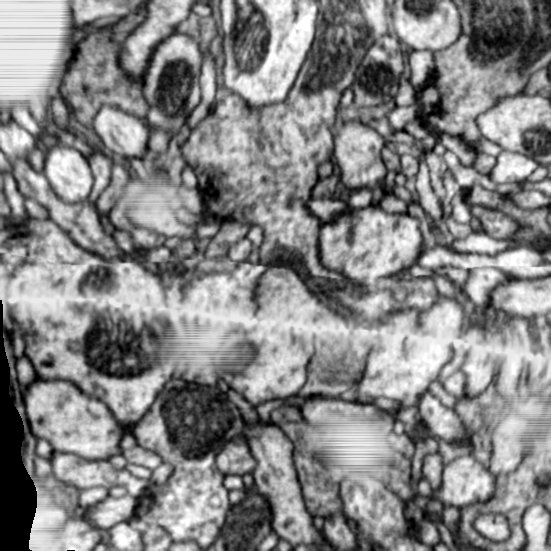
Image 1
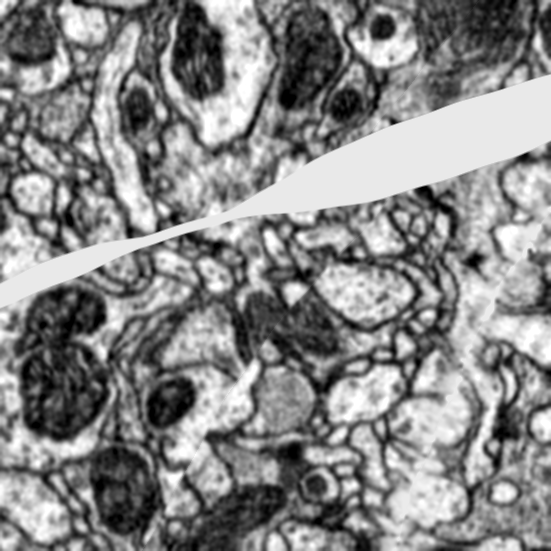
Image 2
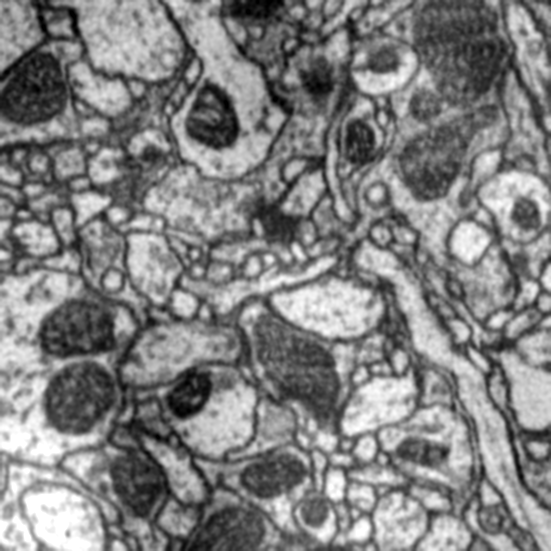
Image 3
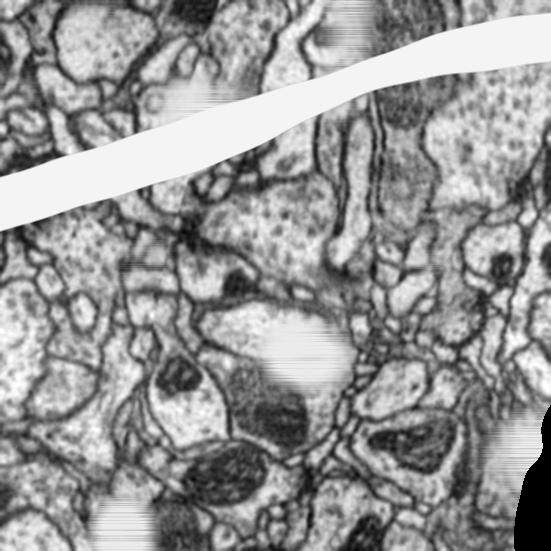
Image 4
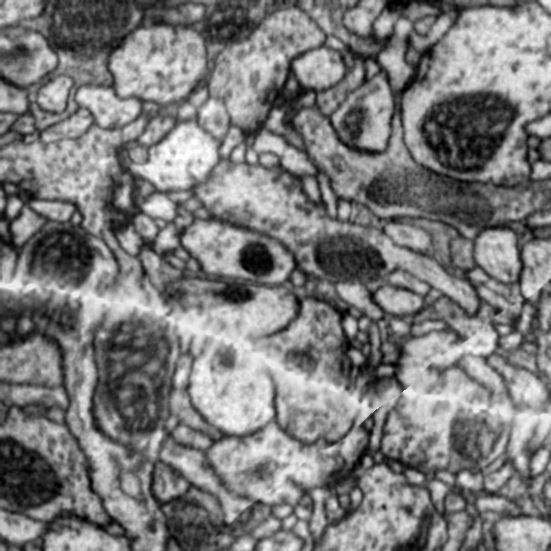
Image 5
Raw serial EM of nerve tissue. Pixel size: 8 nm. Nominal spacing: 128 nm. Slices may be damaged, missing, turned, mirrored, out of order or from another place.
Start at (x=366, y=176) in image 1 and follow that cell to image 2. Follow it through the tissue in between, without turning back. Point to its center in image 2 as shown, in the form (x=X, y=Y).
(x=382, y=239)

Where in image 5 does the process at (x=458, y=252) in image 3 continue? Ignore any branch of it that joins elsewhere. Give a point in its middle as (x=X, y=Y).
(x=397, y=302)

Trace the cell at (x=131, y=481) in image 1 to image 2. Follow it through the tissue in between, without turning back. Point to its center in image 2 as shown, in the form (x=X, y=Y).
(x=9, y=540)

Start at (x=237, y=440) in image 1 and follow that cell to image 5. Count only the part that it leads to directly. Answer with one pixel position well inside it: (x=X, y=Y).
(x=166, y=484)

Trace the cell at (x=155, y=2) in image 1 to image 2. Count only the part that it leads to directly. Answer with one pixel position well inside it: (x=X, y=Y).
(x=123, y=162)

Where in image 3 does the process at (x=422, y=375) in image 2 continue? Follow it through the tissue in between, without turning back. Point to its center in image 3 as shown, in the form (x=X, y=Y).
(x=437, y=391)

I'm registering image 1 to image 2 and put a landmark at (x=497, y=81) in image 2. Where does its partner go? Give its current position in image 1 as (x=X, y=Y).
(x=509, y=99)

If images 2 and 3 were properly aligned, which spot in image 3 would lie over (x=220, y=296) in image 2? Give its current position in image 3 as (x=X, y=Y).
(x=231, y=308)

